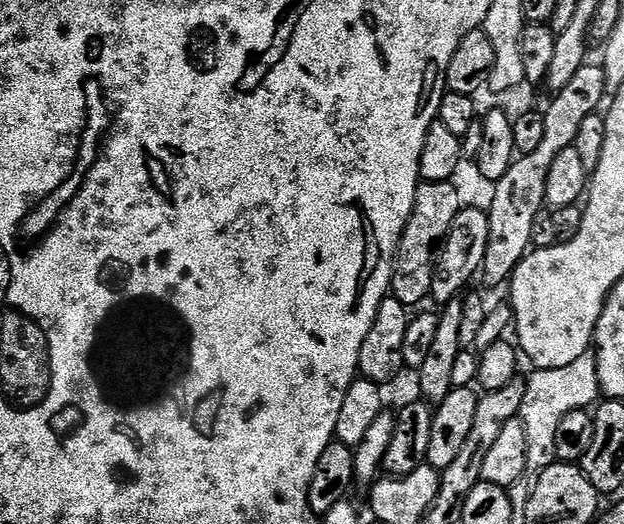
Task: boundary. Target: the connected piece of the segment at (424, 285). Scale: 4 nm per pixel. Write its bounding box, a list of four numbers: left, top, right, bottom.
[390,181,460,309]

